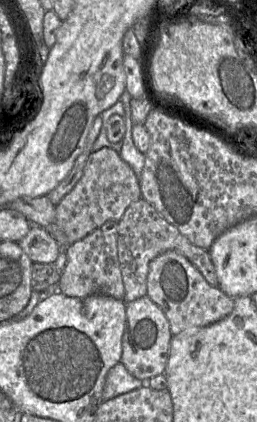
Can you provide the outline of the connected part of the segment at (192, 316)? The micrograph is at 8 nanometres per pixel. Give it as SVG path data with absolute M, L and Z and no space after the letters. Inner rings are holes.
M169 250L149 264L147 296L163 311L172 336L188 329L202 328L228 316L234 308L234 299L219 287L211 286L183 255Z

